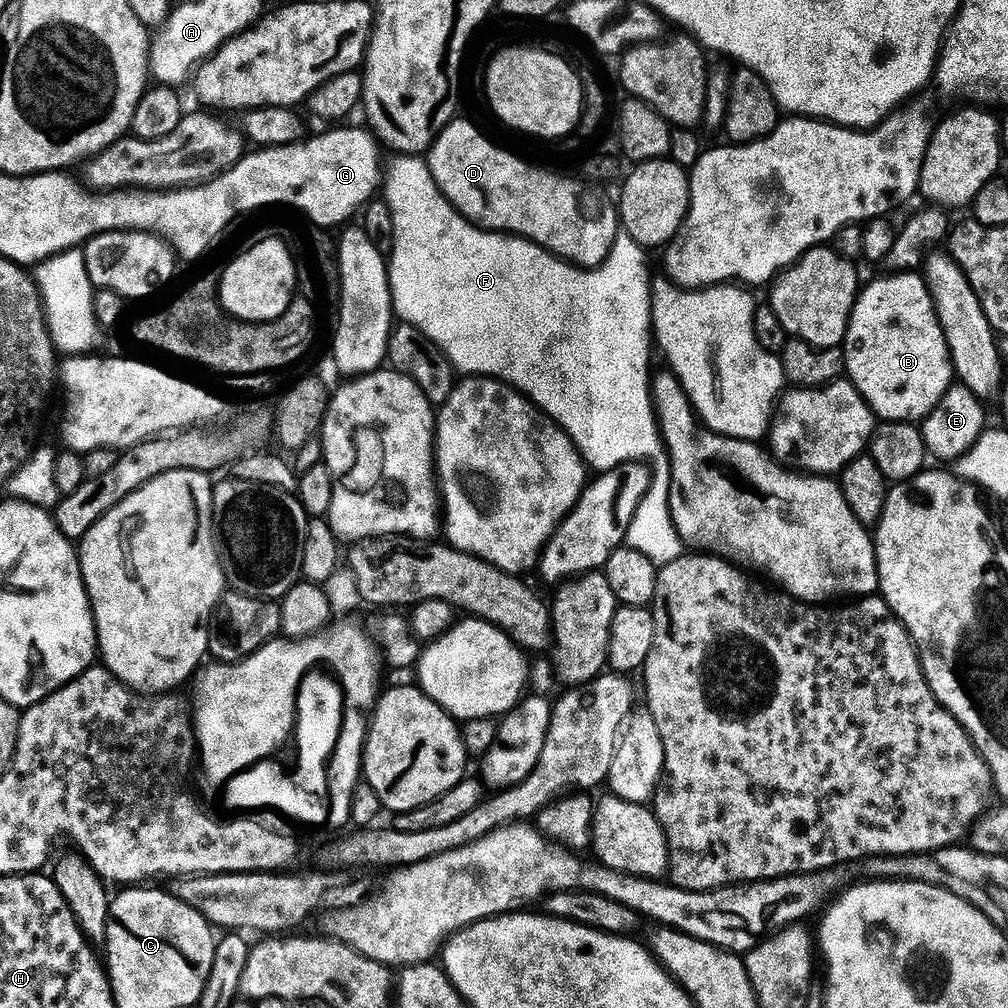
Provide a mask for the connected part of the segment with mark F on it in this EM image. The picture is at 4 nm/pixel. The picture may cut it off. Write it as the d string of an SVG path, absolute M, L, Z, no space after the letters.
M397 155L396 160L387 161L386 175L382 180L382 197L388 203L388 212L392 215L392 256L388 264L389 286L397 293L412 292L416 288L416 304L395 305L395 315L403 323L413 324L425 332L441 352L447 356L457 373L467 374L472 378L491 378L501 381L510 388L516 389L521 396L527 396L548 419L571 438L580 453L585 465L595 473L603 474L611 469L620 468L632 463L632 450L656 450L656 434L660 433L659 420L656 418L655 401L652 398L651 381L652 348L654 352L654 333L652 330L652 276L648 273L648 260L645 249L641 248L630 234L621 231L616 238L616 244L604 263L598 268L585 270L574 264L561 260L544 248L533 244L531 240L511 234L487 231L467 220L462 213L442 194L442 190L434 182L431 170L428 169L427 159L420 156Z

